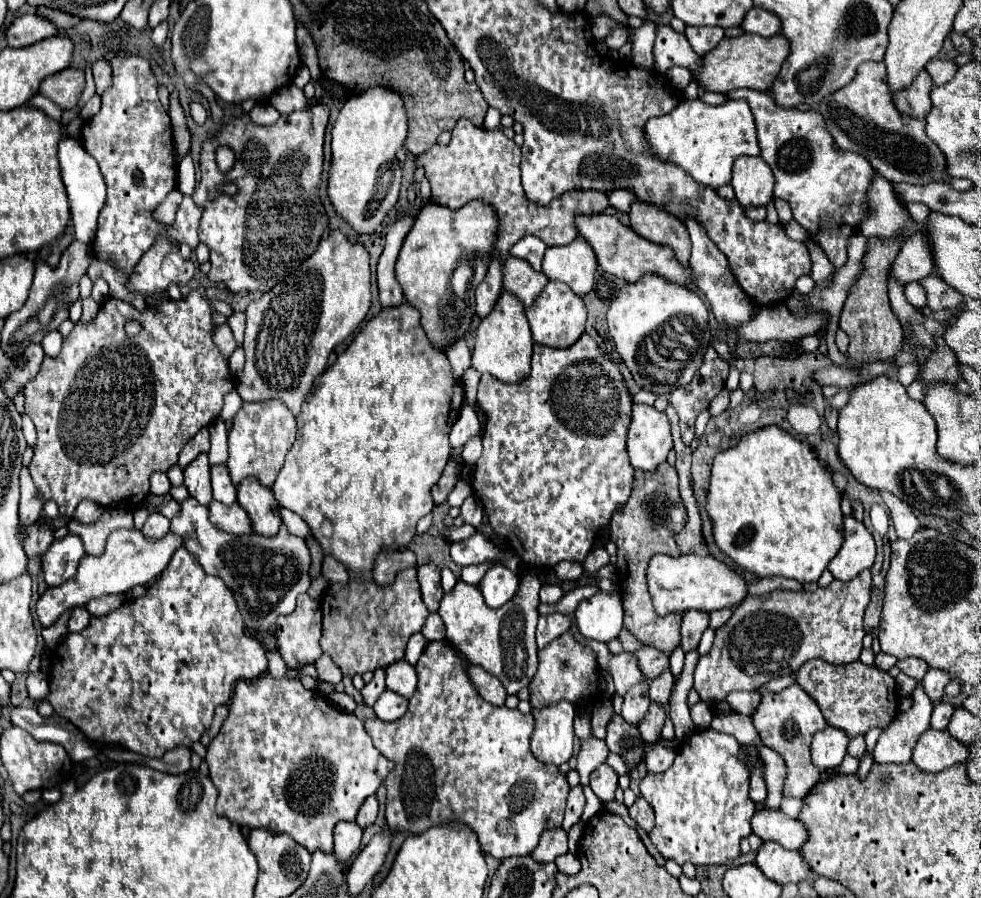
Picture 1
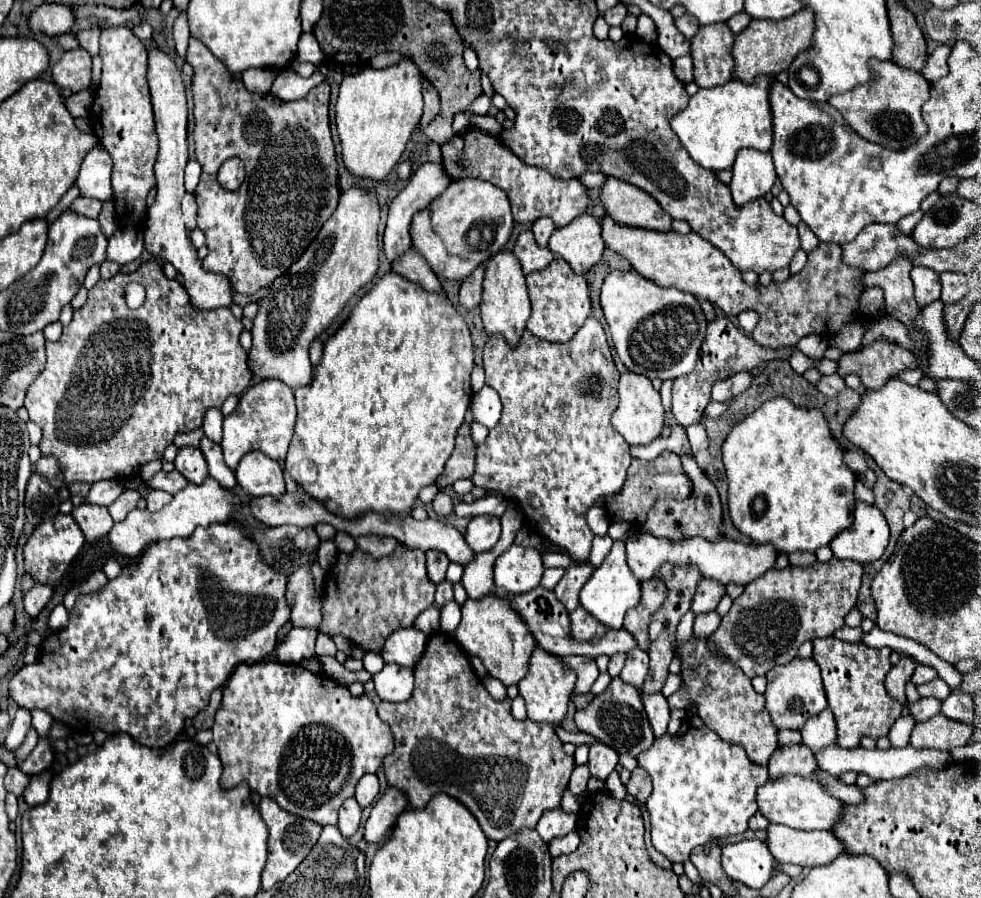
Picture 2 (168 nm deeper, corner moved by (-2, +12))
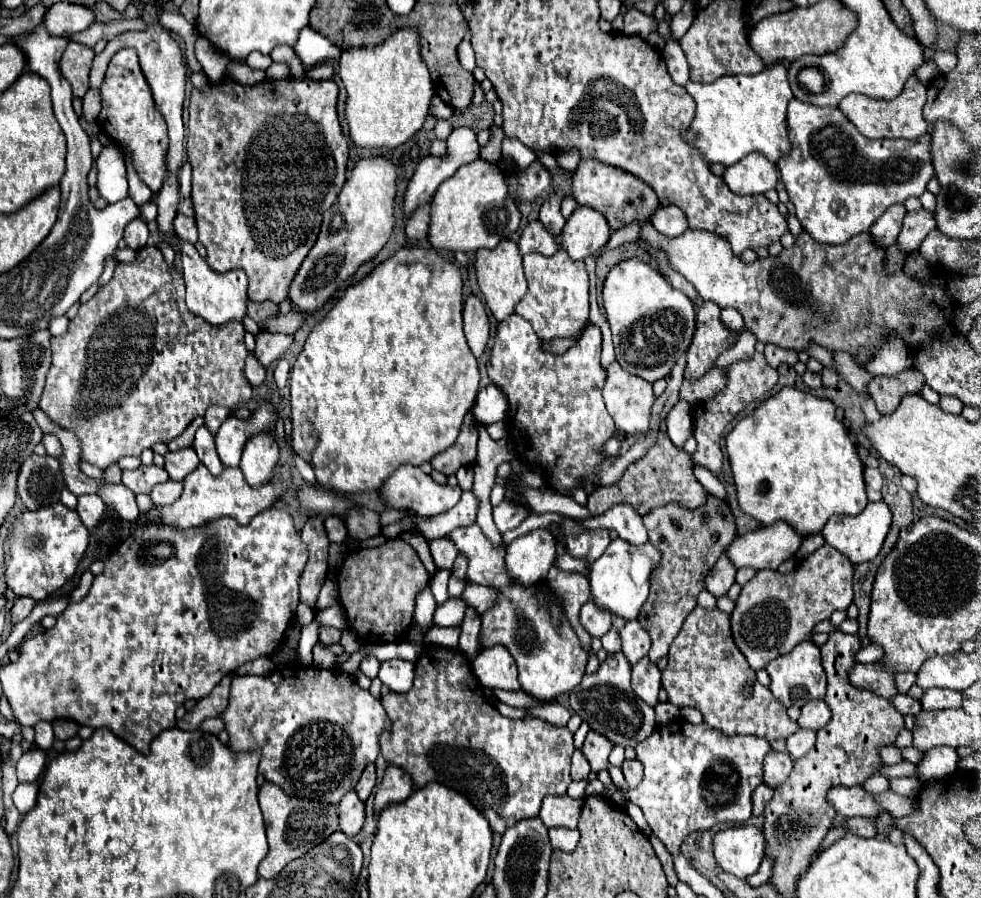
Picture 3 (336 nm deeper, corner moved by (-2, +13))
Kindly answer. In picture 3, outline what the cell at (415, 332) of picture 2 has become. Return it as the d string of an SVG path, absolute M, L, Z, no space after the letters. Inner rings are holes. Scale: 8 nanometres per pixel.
M404 247L390 259L376 265L362 281L350 285L344 295L336 301L336 305L328 311L328 315L314 327L308 335L304 349L300 351L294 369L290 373L290 387L292 387L292 449L298 455L310 455L308 461L316 473L316 481L322 487L342 491L342 493L364 493L364 491L380 491L388 477L402 465L416 465L420 467L426 461L432 461L434 455L446 451L456 443L460 425L464 415L472 409L474 399L478 395L480 371L478 361L472 357L464 337L464 323L462 323L462 277L456 263L444 259L432 249L422 247Z

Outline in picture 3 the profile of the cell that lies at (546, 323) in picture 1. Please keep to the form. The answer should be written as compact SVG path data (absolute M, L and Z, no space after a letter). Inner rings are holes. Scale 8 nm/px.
M562 249L552 257L530 253L524 257L524 273L528 293L516 305L516 313L530 321L542 341L578 335L582 325L588 321L588 273L584 261L572 261Z

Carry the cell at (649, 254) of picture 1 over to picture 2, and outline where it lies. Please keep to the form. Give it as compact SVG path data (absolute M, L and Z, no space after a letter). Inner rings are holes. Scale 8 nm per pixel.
M604 216L602 238L608 248L622 254L642 276L654 280L658 286L672 286L696 294L696 298L706 298L726 316L738 316L744 310L754 310L758 314L758 324L752 330L752 338L762 346L796 346L798 340L808 334L832 338L840 332L842 324L858 322L858 300L864 292L864 270L844 264L840 244L836 242L820 242L818 248L808 252L806 266L786 282L748 286L742 280L742 272L696 232L680 236L672 230L656 232L646 228L628 228Z

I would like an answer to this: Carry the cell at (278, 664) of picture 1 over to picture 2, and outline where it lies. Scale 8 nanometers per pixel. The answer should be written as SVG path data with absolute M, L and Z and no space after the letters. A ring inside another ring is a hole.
M292 628L284 642L278 642L276 654L280 662L298 664L306 658L314 656L314 640L318 630L316 628Z

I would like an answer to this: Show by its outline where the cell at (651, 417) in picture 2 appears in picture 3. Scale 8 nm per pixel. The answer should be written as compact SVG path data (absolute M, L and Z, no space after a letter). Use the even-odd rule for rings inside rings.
M614 361L608 369L608 381L604 387L604 403L608 413L612 415L616 427L624 431L626 435L644 435L650 429L650 417L652 417L652 405L656 401L656 395L652 391L652 385L646 383L644 379L630 375L624 371L618 361Z

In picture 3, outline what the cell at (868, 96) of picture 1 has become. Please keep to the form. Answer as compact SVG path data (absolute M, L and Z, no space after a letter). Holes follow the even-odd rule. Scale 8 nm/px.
M916 73L904 85L904 93L892 101L872 101L872 97L860 97L860 93L850 93L840 101L838 109L856 125L856 129L868 139L916 139L926 131L926 121L922 119L922 109L926 105L926 85L918 79Z

